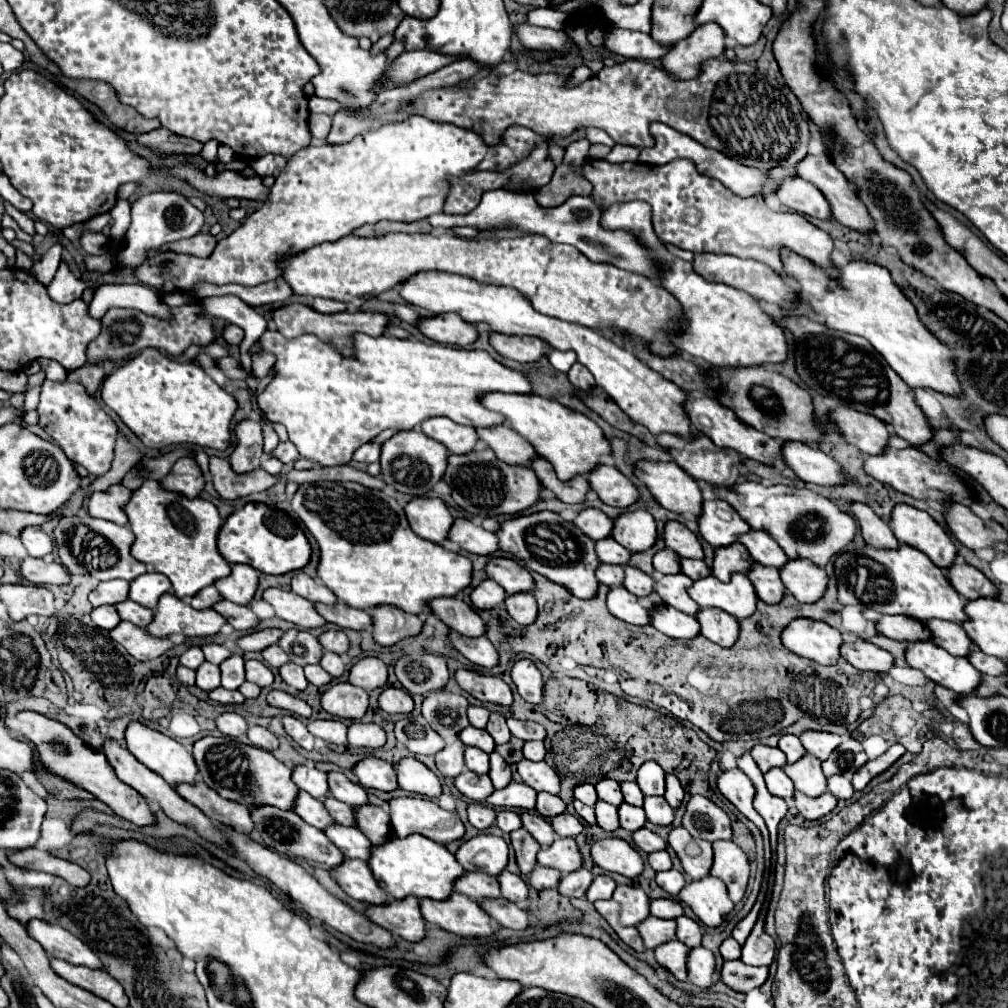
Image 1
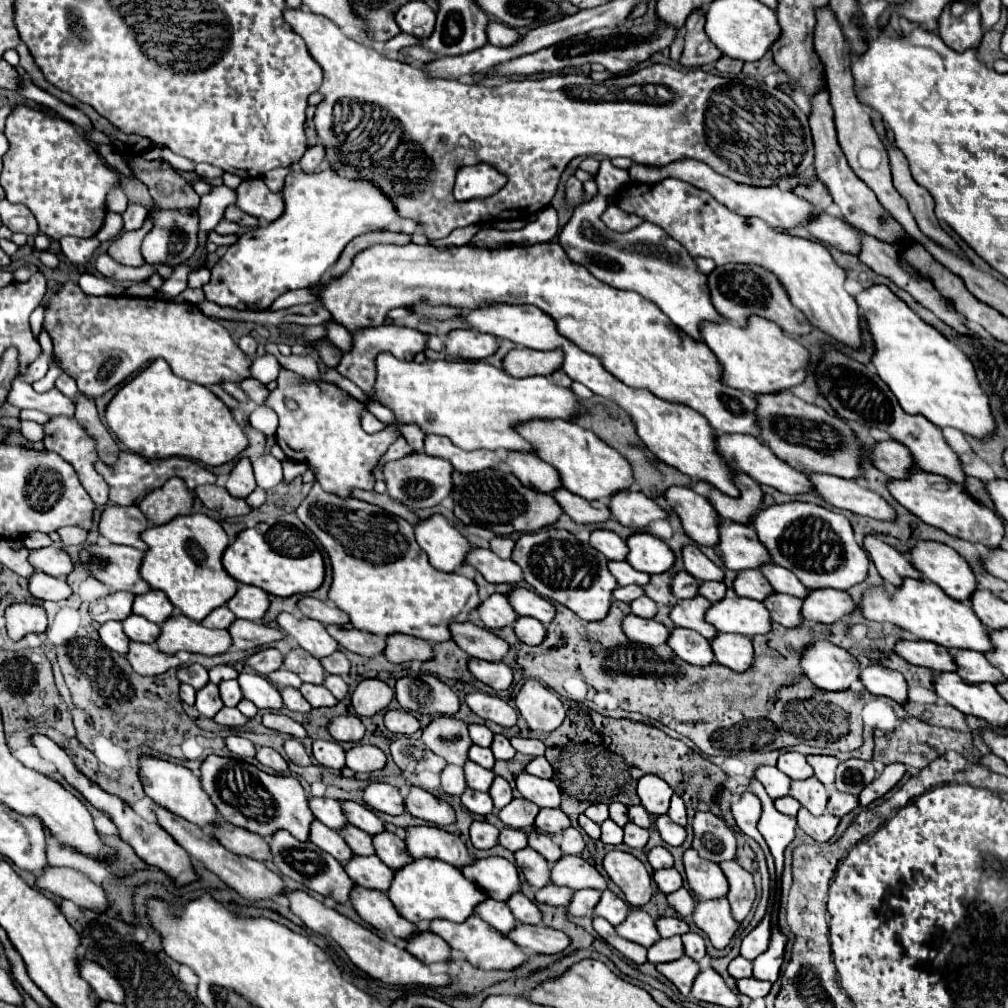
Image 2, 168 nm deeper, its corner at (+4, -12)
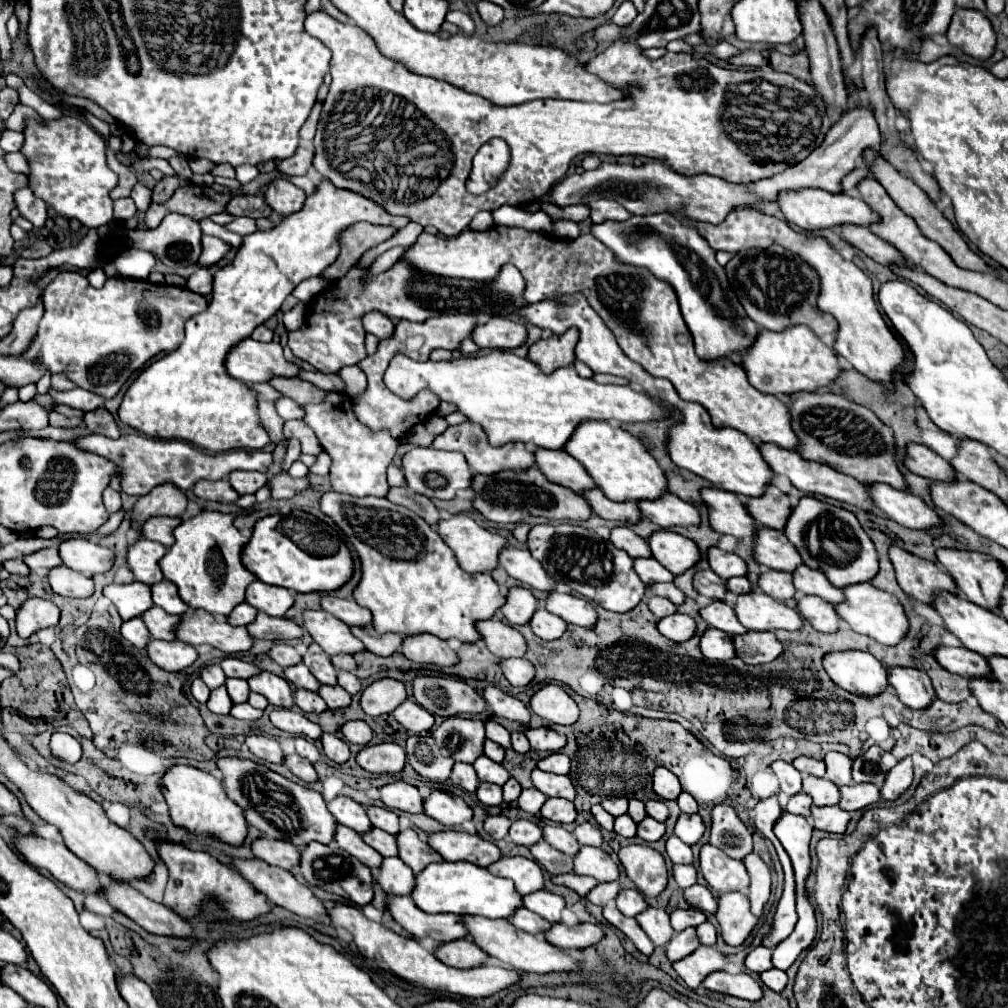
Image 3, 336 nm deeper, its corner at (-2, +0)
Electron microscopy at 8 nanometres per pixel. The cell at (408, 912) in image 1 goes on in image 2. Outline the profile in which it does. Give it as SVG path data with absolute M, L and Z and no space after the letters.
M423 932L417 938L411 938L405 948L423 964L435 964L435 962L451 960L451 946L433 932L431 934Z

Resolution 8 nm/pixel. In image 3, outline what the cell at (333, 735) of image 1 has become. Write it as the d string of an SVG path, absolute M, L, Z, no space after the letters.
M323 734L321 736L321 742L323 742L323 752L329 760L337 762L337 764L343 764L349 760L349 746L345 740L337 738L335 734Z

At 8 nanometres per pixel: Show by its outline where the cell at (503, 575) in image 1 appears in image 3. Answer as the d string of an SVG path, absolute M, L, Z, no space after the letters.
M551 592L545 598L545 610L561 616L567 624L577 624L577 626L591 628L597 622L597 614L595 614L593 606L587 600L577 598L573 594Z

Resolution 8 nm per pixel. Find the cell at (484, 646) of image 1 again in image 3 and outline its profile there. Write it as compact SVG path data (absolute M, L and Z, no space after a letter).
M505 658L499 662L499 668L503 676L513 684L513 686L525 686L533 680L535 668L529 660L525 658Z

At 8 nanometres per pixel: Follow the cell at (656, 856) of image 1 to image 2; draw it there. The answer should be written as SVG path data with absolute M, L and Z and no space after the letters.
M665 868L665 870L655 870L653 880L657 882L659 890L665 894L671 894L683 886L683 878L675 868Z

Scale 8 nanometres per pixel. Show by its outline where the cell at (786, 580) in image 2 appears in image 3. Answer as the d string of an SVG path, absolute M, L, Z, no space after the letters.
M797 566L793 572L793 584L803 594L815 594L823 598L825 602L837 604L843 600L843 594L839 588L831 586L831 582L821 574L819 570L809 570L807 566Z

